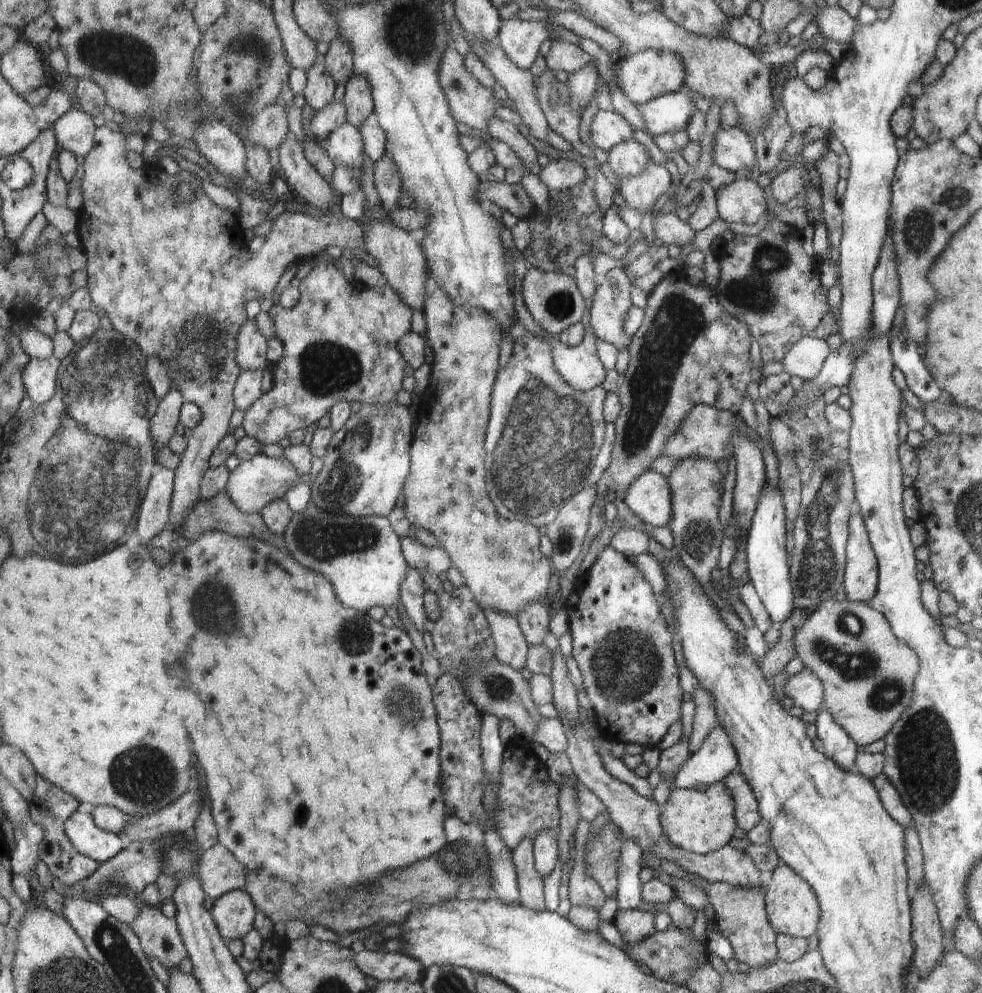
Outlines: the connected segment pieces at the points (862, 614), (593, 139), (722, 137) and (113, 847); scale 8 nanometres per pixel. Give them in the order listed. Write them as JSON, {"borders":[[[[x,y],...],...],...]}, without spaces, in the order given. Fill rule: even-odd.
{"borders":[[[[848,598],[844,601],[821,601],[794,631],[793,647],[794,658],[798,658],[804,669],[809,669],[823,681],[822,707],[827,709],[834,722],[841,726],[857,745],[866,746],[890,734],[891,728],[912,702],[919,658],[915,651],[895,635],[887,617],[870,604],[851,601]]],[[[599,110],[589,126],[589,144],[610,151],[617,144],[632,139],[631,124],[616,111]]],[[[739,126],[727,129],[719,127],[713,136],[713,163],[733,173],[752,168],[755,145],[751,139]]],[[[76,812],[67,822],[67,833],[83,855],[98,862],[115,859],[128,845],[122,835],[101,829],[92,813]]]]}

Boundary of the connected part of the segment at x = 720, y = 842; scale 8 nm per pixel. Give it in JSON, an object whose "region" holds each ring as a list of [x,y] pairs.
{"region":[[[722,782],[698,788],[675,787],[664,804],[665,811],[659,819],[665,836],[673,845],[705,855],[719,851],[732,840],[732,834],[738,825],[735,819],[735,801]]]}

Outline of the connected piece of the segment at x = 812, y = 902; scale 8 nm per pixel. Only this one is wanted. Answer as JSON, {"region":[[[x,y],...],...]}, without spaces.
{"region":[[[780,863],[772,871],[772,880],[765,887],[765,892],[767,916],[776,934],[782,933],[805,939],[816,934],[816,920],[822,914],[818,914],[818,902],[814,891],[798,873],[788,865]]]}

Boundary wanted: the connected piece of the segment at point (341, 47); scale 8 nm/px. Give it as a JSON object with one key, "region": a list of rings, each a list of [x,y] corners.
{"region":[[[342,38],[329,42],[329,49],[325,54],[325,65],[336,84],[345,84],[354,74],[353,54],[351,46]]]}

